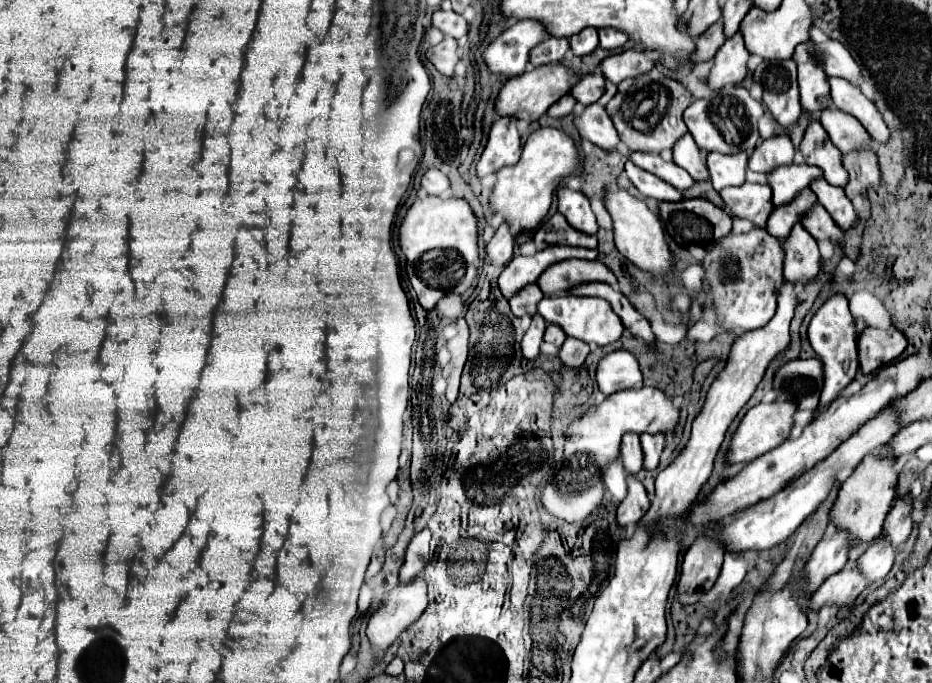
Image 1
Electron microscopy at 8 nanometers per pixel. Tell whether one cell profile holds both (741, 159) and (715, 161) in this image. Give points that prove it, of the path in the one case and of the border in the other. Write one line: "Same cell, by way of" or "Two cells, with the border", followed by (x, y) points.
Same cell, by way of (729, 163)

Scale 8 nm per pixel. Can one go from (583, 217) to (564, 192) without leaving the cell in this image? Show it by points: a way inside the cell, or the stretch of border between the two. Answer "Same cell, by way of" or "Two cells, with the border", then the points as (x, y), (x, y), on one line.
Same cell, by way of (574, 207)

